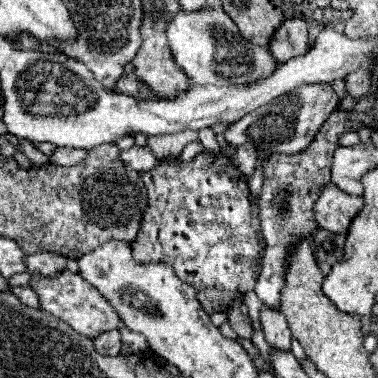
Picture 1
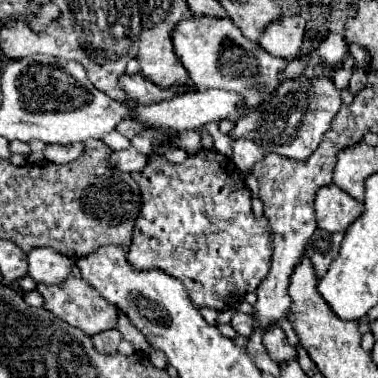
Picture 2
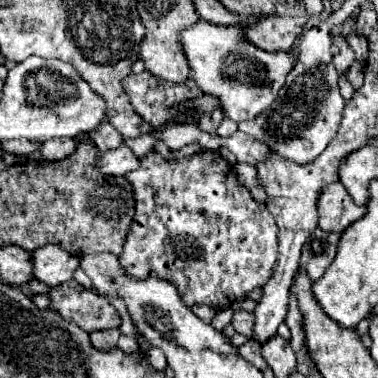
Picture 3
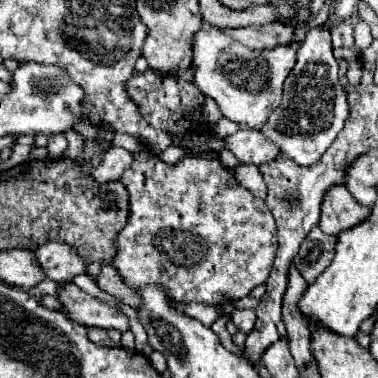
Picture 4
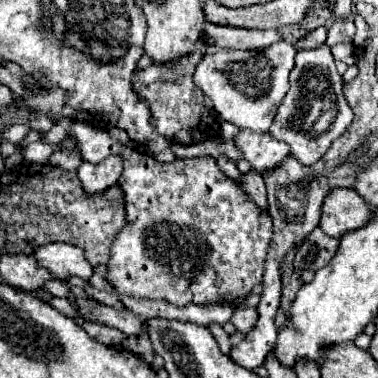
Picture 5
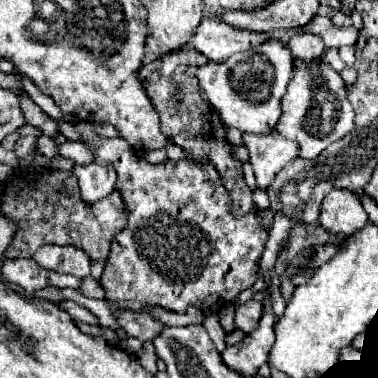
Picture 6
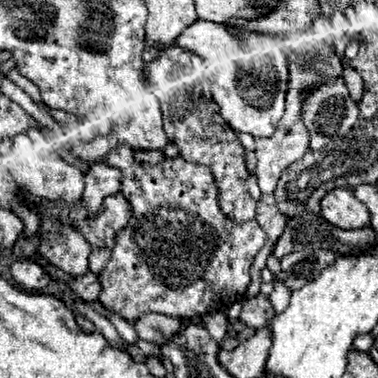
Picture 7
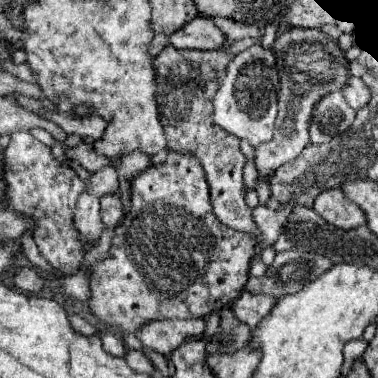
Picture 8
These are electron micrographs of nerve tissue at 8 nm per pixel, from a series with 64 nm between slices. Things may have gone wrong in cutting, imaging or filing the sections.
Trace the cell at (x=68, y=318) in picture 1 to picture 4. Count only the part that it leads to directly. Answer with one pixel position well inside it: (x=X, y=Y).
(x=88, y=311)

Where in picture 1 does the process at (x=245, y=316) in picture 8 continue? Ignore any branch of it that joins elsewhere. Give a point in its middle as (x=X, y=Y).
(x=242, y=325)

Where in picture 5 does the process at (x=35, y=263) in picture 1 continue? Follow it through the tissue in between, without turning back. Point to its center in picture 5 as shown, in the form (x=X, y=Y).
(x=64, y=261)

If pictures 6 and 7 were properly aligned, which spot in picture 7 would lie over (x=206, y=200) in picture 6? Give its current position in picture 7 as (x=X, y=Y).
(x=210, y=198)

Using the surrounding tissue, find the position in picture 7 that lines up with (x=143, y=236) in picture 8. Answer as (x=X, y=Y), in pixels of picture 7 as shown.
(x=147, y=234)

